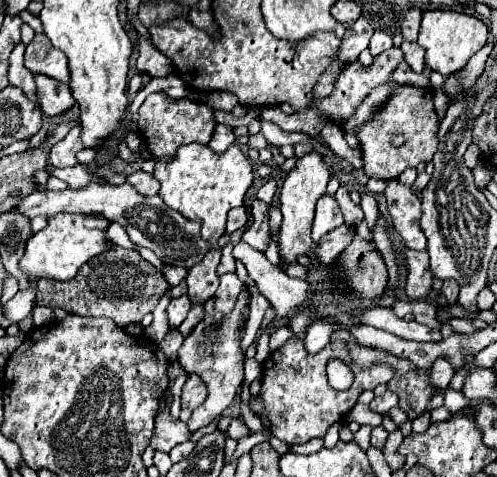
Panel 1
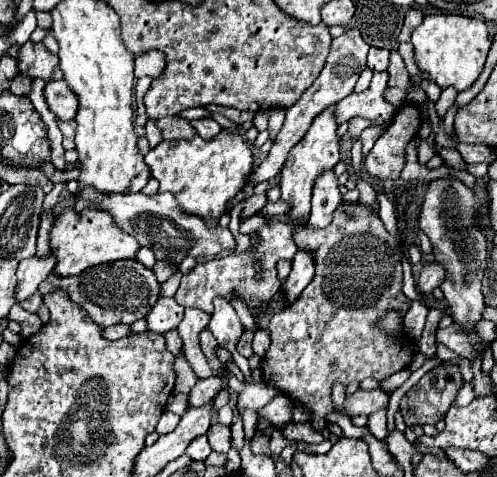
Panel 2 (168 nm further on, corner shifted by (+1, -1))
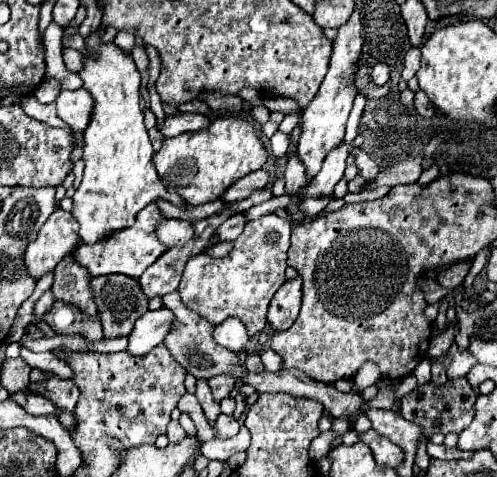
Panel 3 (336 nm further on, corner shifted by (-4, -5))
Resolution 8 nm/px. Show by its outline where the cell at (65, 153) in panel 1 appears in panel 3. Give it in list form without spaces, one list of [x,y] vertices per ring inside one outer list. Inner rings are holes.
[[[29,94],[29,96],[23,96],[23,110],[25,110],[25,114],[29,114],[31,118],[35,118],[39,122],[45,122],[49,126],[59,126],[59,128],[65,128],[71,132],[71,128],[57,116],[55,104],[41,104],[41,102],[37,102],[37,98],[33,94]]]

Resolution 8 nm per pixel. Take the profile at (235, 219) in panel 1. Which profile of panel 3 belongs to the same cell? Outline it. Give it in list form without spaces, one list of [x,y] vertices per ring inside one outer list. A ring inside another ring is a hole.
[[[101,30],[93,32],[85,46],[95,54],[95,58],[83,56],[85,68],[79,72],[83,78],[83,88],[89,90],[95,98],[95,108],[93,108],[93,118],[85,130],[85,150],[83,150],[83,160],[85,160],[85,174],[75,190],[73,196],[73,210],[71,214],[79,222],[79,240],[85,244],[95,244],[101,242],[103,238],[133,226],[135,216],[139,210],[143,210],[147,204],[163,198],[175,206],[185,208],[187,203],[179,194],[169,194],[165,186],[161,184],[157,170],[153,166],[153,148],[149,142],[149,134],[143,126],[143,110],[139,104],[139,72],[135,68],[135,62],[131,56],[127,56],[121,48],[115,44],[101,44]]]

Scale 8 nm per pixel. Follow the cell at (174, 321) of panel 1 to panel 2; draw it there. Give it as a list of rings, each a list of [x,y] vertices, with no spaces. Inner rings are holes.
[[[160,298],[146,316],[148,330],[158,332],[158,334],[174,330],[178,328],[182,314],[184,314],[184,308],[174,298]]]

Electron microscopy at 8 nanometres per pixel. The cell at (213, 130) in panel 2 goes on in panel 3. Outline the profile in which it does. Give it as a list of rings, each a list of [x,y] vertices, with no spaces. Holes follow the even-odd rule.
[[[175,114],[175,116],[165,116],[163,124],[157,126],[163,136],[179,136],[183,132],[199,132],[207,126],[209,118],[203,114]]]

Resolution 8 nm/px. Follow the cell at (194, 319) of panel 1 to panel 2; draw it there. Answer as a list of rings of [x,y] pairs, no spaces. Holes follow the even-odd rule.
[[[180,350],[180,354],[176,356],[174,372],[176,372],[176,390],[188,394],[188,390],[198,382],[198,378],[196,378],[196,374],[194,374],[190,362],[186,362],[184,350]]]

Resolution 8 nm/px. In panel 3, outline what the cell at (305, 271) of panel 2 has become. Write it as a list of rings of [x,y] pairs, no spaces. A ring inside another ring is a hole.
[[[293,278],[289,282],[285,282],[277,294],[271,300],[269,312],[267,312],[267,322],[273,330],[287,330],[293,326],[299,308],[301,308],[301,278]]]

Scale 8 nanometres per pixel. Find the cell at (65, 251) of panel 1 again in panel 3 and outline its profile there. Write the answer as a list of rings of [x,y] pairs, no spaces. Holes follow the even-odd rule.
[[[149,204],[145,206],[139,214],[137,220],[131,228],[127,230],[119,230],[117,234],[109,236],[105,242],[97,242],[97,244],[79,244],[75,250],[75,260],[85,266],[91,276],[101,276],[101,274],[127,274],[131,278],[139,278],[143,274],[145,268],[149,268],[165,250],[167,246],[163,246],[155,234],[157,224],[163,220],[165,216],[161,214],[157,204]]]

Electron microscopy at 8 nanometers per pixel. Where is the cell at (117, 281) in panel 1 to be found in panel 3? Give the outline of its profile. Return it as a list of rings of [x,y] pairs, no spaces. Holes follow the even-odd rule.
[[[107,274],[91,278],[91,290],[95,296],[95,304],[99,308],[99,320],[103,324],[103,338],[121,338],[129,336],[133,324],[139,316],[147,312],[147,298],[139,286],[139,282],[125,274]]]

